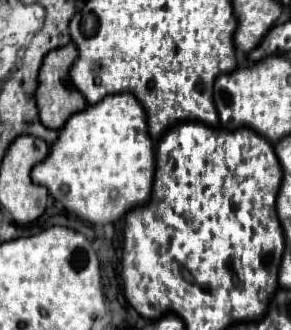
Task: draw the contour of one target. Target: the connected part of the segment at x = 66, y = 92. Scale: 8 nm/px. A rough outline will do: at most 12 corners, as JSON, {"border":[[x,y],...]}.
{"border":[[73,44],[49,52],[39,70],[39,118],[63,128],[85,108],[69,80]]}

